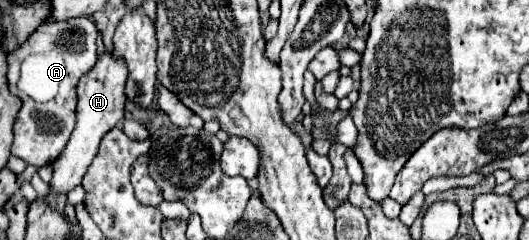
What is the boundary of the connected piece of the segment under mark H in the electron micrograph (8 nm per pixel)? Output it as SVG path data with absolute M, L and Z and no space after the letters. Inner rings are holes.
M105 50L95 66L81 76L77 84L77 124L75 130L63 150L63 154L53 162L53 178L51 178L51 192L53 194L67 194L75 186L81 184L87 168L91 166L95 154L99 152L101 138L113 130L125 114L125 82L127 82L127 64L123 58L117 58L113 50Z

